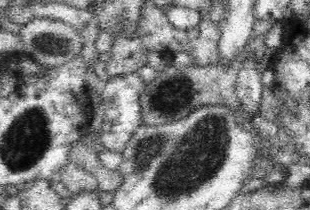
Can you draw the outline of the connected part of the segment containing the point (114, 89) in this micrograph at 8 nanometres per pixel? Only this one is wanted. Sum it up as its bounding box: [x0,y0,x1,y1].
[96,72,145,153]

